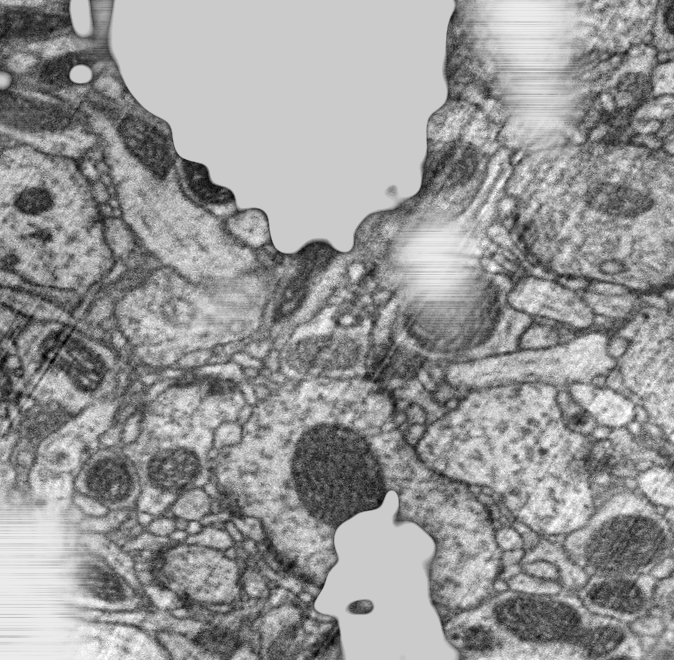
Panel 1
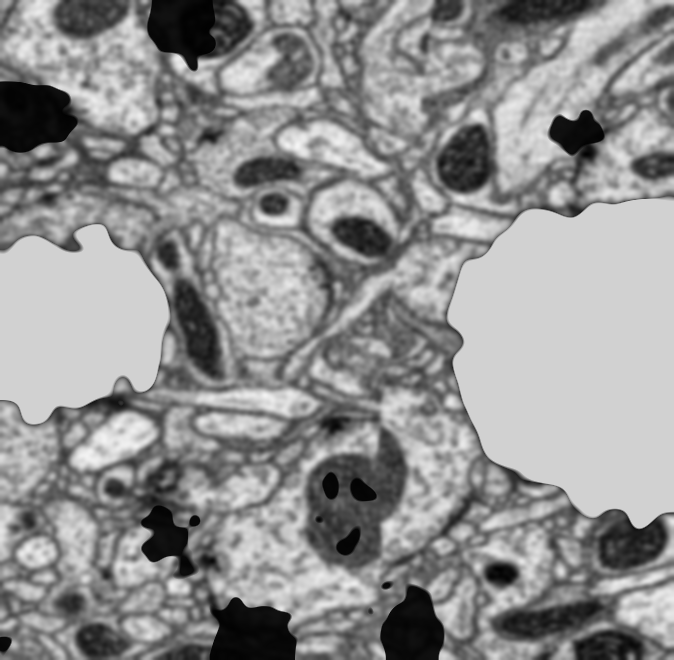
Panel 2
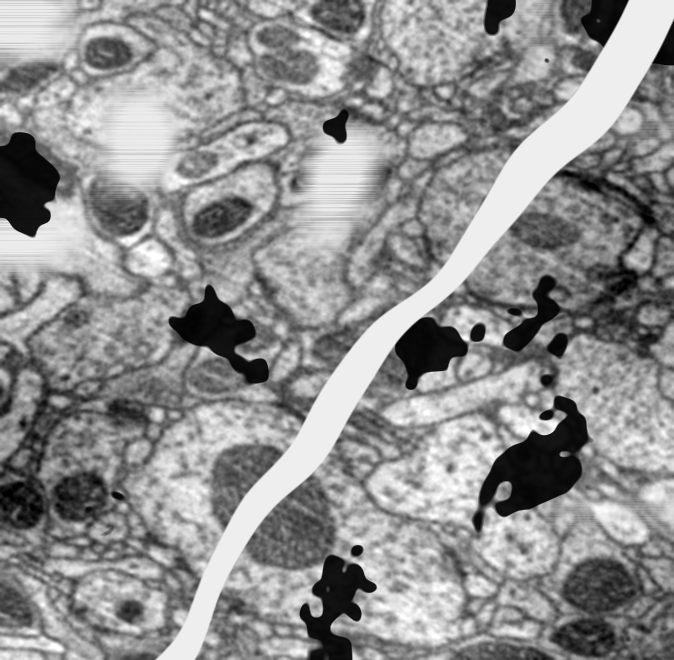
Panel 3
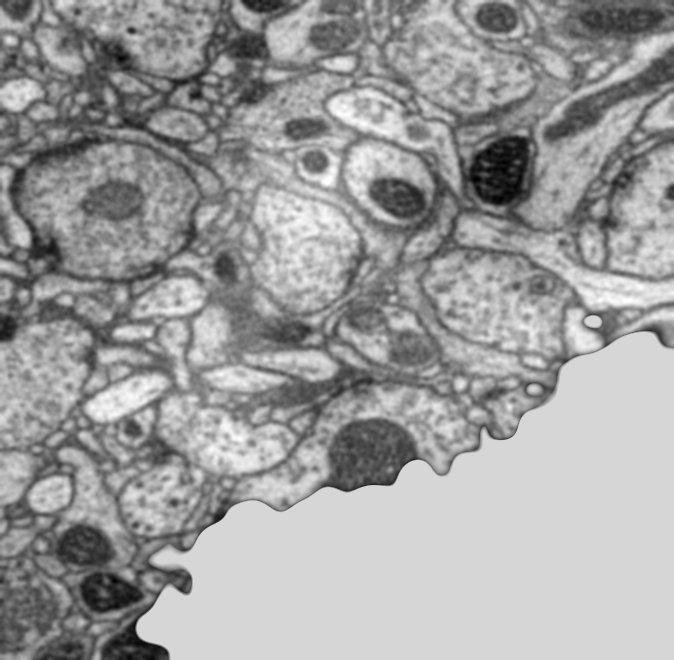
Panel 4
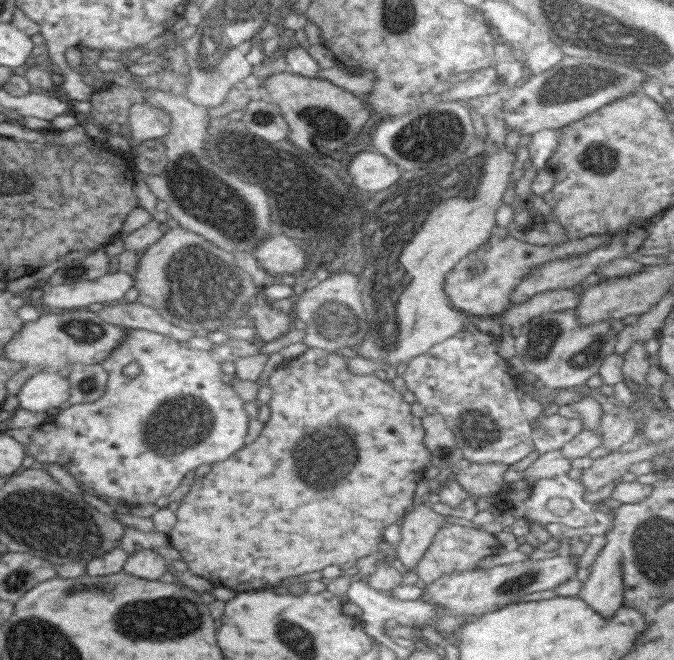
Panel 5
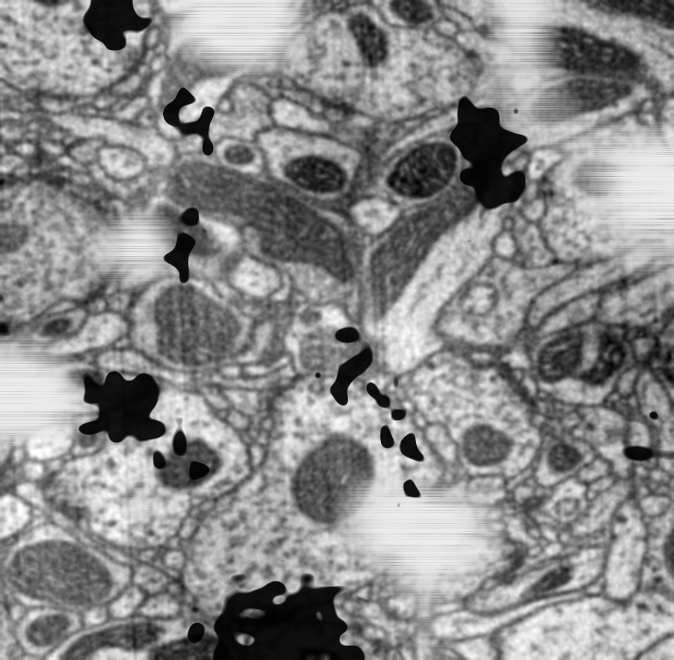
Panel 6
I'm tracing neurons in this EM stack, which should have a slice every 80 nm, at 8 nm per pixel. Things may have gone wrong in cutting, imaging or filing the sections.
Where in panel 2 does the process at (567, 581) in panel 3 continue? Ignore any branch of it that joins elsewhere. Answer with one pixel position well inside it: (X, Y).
(74, 531)

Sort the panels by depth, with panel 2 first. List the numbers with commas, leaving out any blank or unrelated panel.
2, 4, 3, 1, 6, 5

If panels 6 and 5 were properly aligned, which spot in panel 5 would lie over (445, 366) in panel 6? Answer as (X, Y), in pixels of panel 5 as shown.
(451, 352)

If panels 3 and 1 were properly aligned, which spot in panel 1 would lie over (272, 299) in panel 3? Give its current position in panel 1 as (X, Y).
(365, 280)

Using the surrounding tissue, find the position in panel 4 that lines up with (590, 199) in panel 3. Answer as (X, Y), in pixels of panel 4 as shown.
(55, 171)

